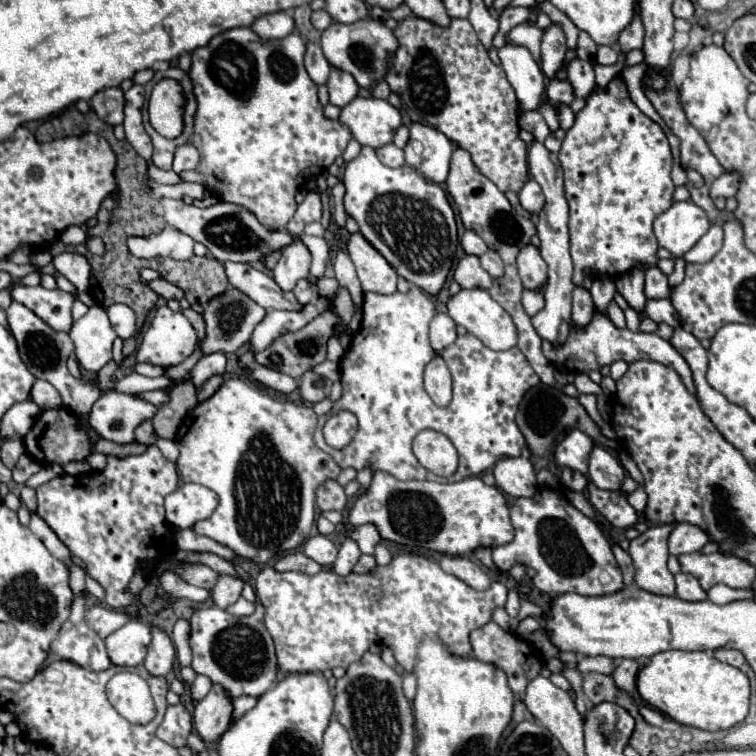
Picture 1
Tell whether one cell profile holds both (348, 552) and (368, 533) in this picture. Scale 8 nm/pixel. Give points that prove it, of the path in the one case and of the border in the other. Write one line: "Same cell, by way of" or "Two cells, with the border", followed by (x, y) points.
Two cells, with the border (343, 537), (349, 537), (351, 540), (354, 540), (354, 543), (357, 543), (357, 546), (359, 547), (359, 550), (362, 553)

